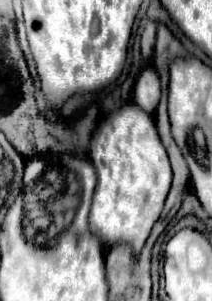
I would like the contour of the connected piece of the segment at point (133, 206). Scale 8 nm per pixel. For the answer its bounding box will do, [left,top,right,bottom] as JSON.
[89,103,171,259]

